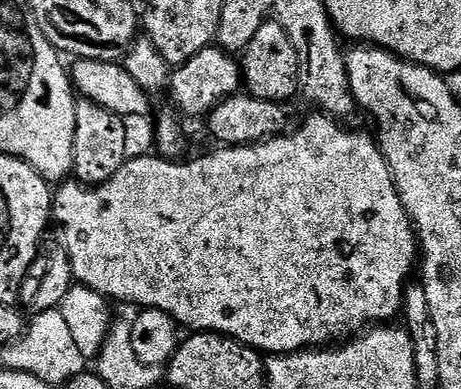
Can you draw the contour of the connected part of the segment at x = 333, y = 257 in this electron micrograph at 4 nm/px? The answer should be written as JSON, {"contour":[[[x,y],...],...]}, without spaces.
{"contour":[[[313,112],[298,130],[290,129],[248,146],[213,148],[217,150],[194,162],[185,160],[177,163],[160,156],[129,158],[122,161],[113,177],[101,186],[86,188],[76,180],[60,183],[51,198],[51,218],[56,225],[57,222],[61,225],[61,230],[65,233],[63,249],[74,279],[78,283],[81,281],[86,291],[103,294],[109,300],[118,298],[121,302],[134,302],[137,308],[161,310],[174,323],[181,325],[182,322],[183,325],[190,326],[190,331],[223,334],[265,356],[295,354],[310,348],[321,348],[326,344],[360,335],[366,328],[392,323],[393,317],[402,313],[405,291],[410,281],[409,273],[412,270],[414,273],[419,262],[417,233],[413,231],[413,223],[409,221],[401,198],[393,187],[389,166],[374,139],[357,130],[344,130],[333,118],[336,117],[325,112]]]}

